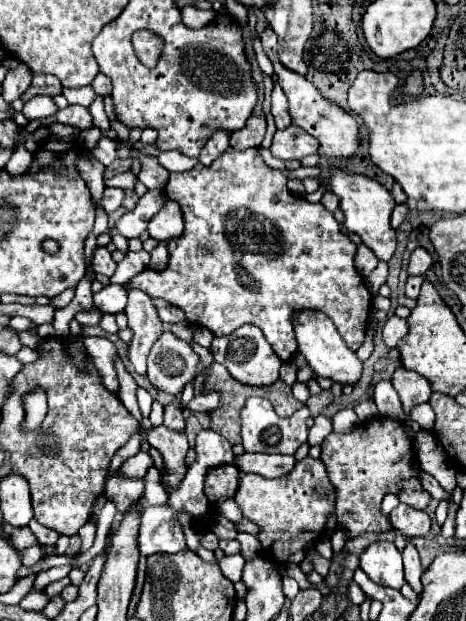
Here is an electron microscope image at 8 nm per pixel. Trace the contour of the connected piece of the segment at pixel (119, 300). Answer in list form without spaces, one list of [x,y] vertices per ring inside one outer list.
[[[109,284],[109,286],[105,286],[101,292],[95,292],[95,294],[93,294],[95,306],[97,306],[101,312],[107,312],[107,314],[117,314],[117,312],[121,312],[121,310],[125,308],[125,300],[127,300],[125,288],[115,286],[115,284]]]

